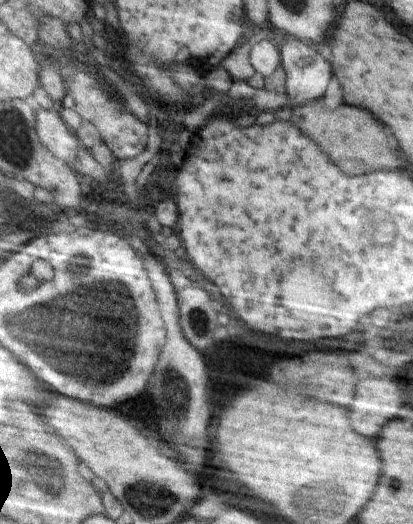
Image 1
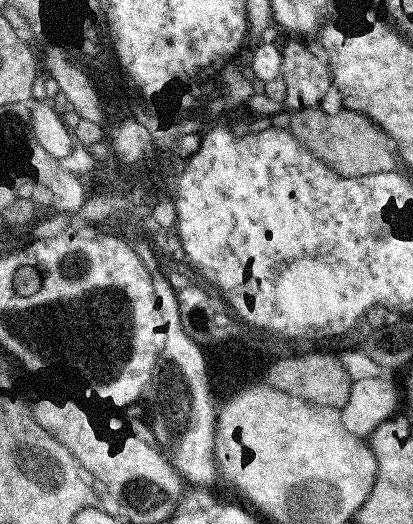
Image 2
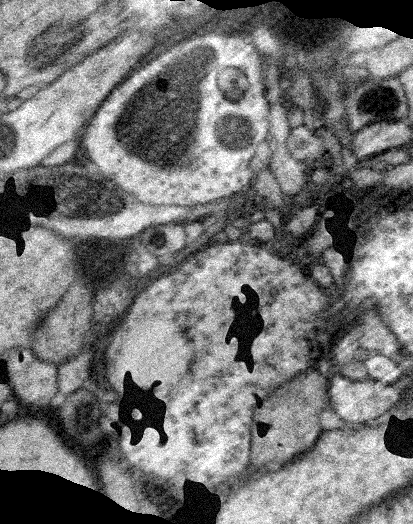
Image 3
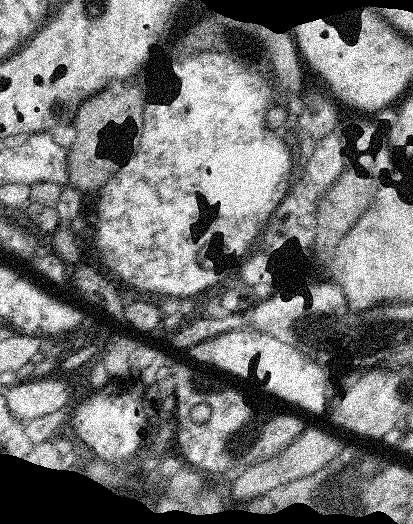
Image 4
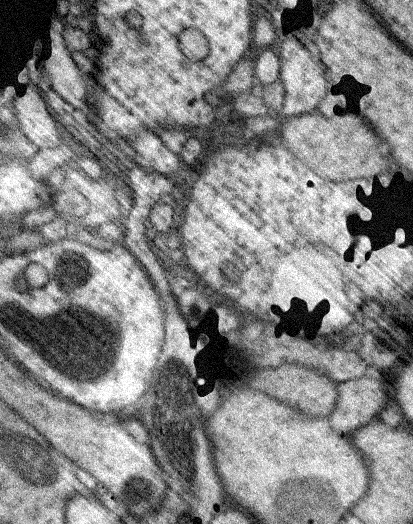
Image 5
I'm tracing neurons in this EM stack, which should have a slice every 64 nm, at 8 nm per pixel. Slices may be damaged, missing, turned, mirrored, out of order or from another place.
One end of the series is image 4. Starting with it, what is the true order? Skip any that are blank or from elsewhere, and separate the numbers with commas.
4, 5, 3, 2, 1

